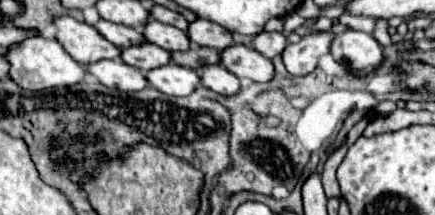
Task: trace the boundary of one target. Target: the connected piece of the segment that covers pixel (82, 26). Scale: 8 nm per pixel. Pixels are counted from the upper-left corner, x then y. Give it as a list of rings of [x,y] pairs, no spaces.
[[[57,16],[53,18],[53,26],[57,28],[57,42],[79,64],[97,62],[103,58],[119,58],[119,48],[107,42],[93,26],[85,22],[79,22],[71,16]]]

